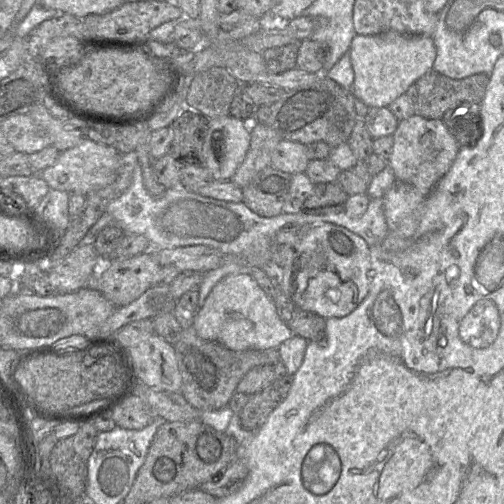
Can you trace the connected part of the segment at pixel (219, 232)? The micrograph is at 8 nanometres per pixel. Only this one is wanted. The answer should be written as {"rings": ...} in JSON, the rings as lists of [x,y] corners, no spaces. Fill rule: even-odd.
{"rings":[[[137,163],[134,168],[130,186],[122,195],[108,204],[106,207],[106,213],[108,213],[117,222],[117,226],[120,227],[125,234],[139,234],[147,238],[148,251],[144,253],[157,253],[163,249],[176,248],[180,246],[204,245],[217,249],[225,255],[225,263],[223,265],[206,272],[204,275],[204,279],[198,289],[199,298],[197,312],[203,307],[210,292],[222,278],[231,274],[249,273],[249,268],[251,267],[244,263],[244,259],[242,259],[241,254],[253,243],[255,239],[259,237],[269,237],[273,240],[276,233],[285,225],[307,224],[309,226],[314,226],[316,224],[333,223],[344,227],[363,238],[369,247],[380,244],[389,233],[383,212],[383,198],[370,199],[366,211],[360,217],[350,217],[345,212],[326,215],[309,215],[302,212],[288,214],[282,212],[276,216],[263,217],[254,213],[242,201],[227,202],[214,199],[189,191],[183,187],[166,189],[162,197],[153,197],[144,186],[142,169],[139,163]]]}

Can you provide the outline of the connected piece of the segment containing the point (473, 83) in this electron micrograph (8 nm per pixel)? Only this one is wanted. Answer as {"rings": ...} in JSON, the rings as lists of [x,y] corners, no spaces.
{"rings":[[[431,69],[416,82],[415,114],[426,119],[442,119],[444,113],[463,102],[480,104],[485,96],[489,76],[474,74],[452,79]]]}

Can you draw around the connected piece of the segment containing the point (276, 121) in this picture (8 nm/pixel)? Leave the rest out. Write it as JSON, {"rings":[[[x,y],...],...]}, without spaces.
{"rings":[[[323,78],[312,84],[285,91],[276,102],[259,106],[254,122],[273,129],[287,141],[303,145],[323,141],[331,148],[346,143],[356,122],[353,93],[332,79]]]}

